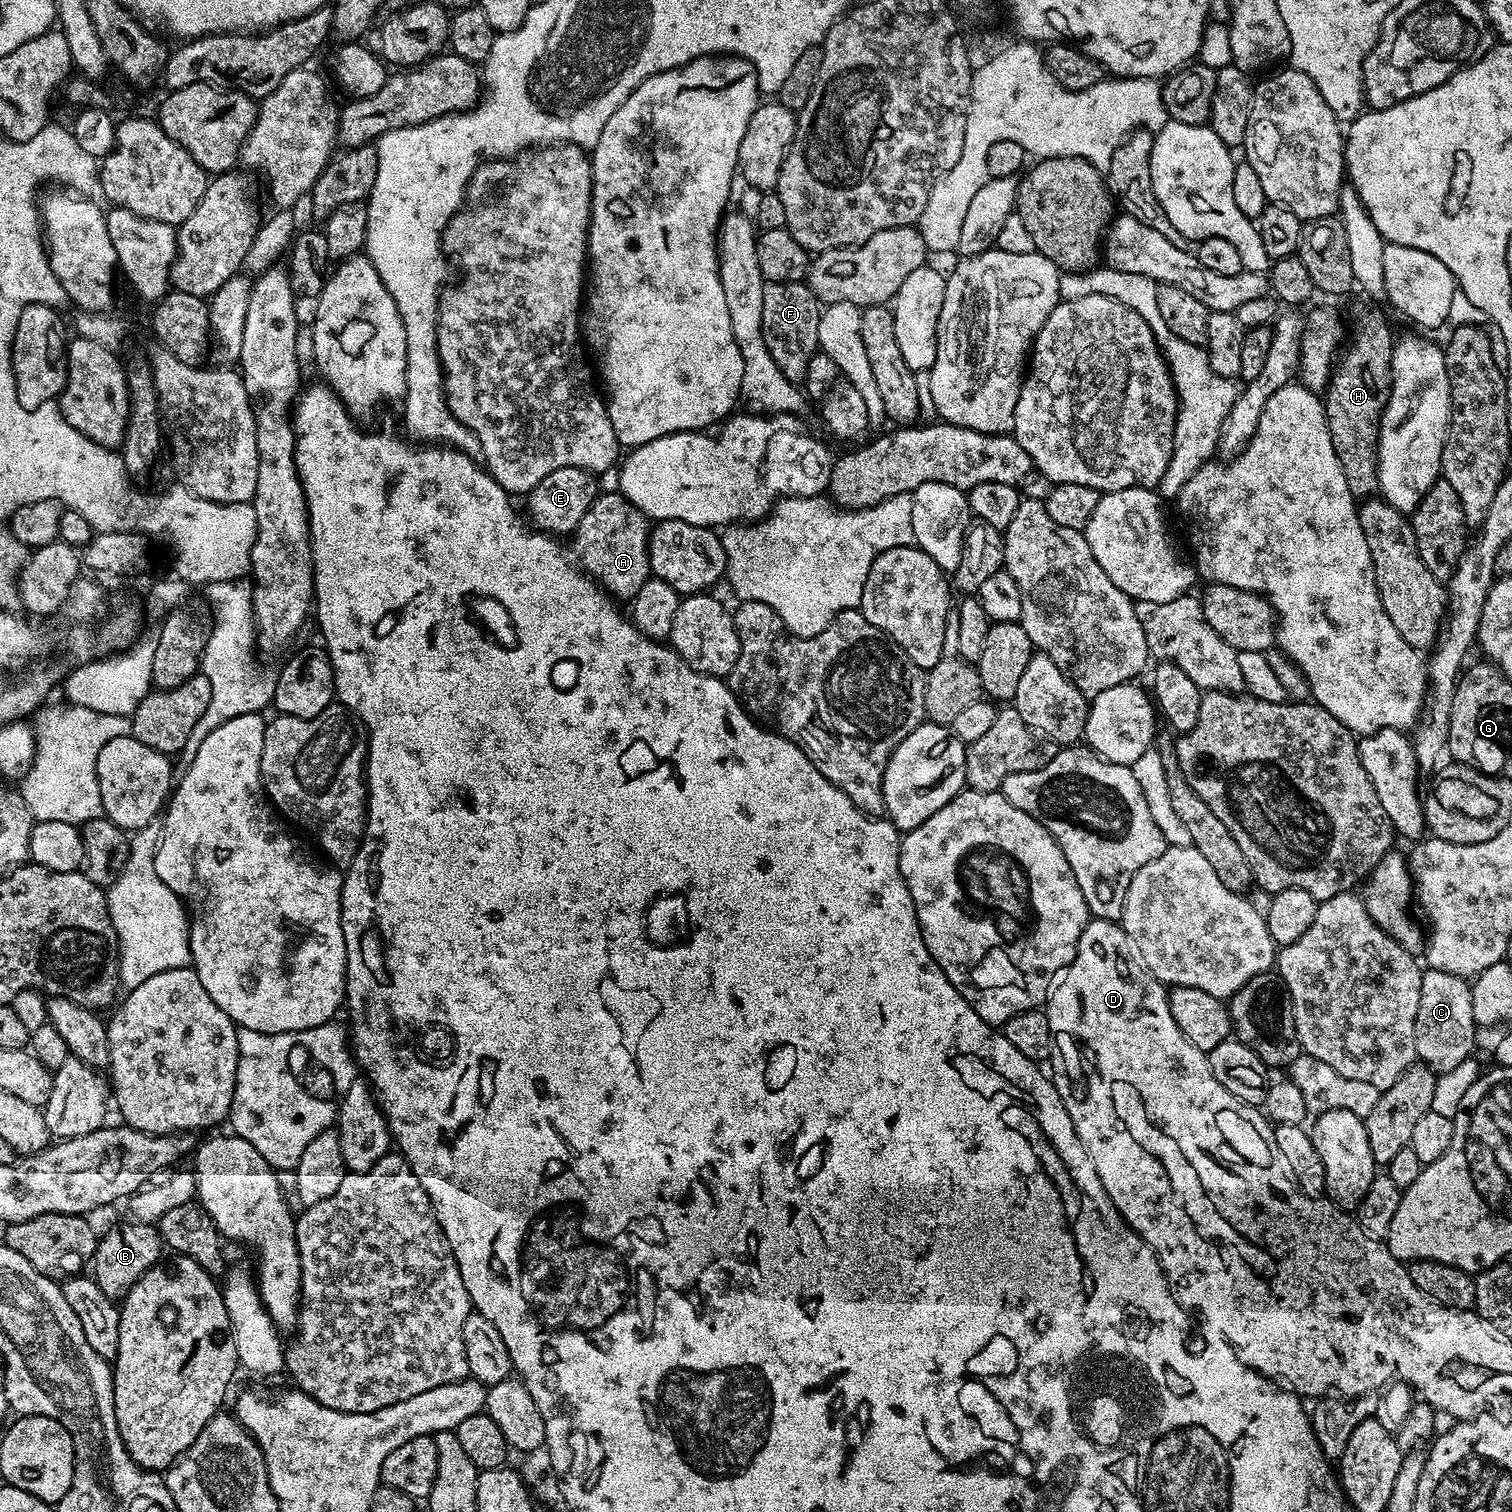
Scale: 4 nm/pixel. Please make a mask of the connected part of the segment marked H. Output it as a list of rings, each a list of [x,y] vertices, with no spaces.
[[[1360,312],[1356,316],[1356,337],[1343,349],[1323,393],[1326,426],[1346,474],[1346,486],[1360,498],[1368,498],[1378,489],[1376,443],[1380,437],[1380,415],[1392,393],[1392,345],[1394,335],[1388,320],[1380,312]]]

